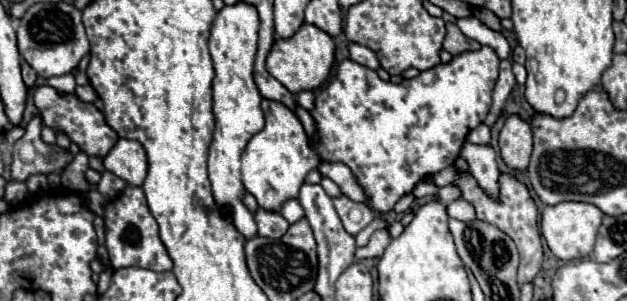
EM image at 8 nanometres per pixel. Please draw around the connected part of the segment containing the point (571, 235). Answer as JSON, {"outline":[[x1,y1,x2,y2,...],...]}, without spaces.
{"outline":[[559,202,555,206,545,206,541,214,541,234,547,240,551,252,561,260,585,258,593,252,597,230,601,226,603,212,593,204,583,202]]}

